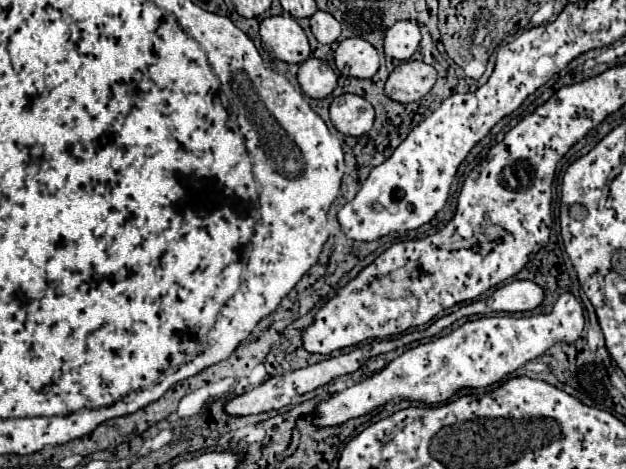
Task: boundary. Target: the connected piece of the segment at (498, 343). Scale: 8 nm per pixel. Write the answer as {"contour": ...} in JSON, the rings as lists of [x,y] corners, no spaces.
{"contour":[[[562,294],[553,310],[549,314],[539,314],[539,316],[485,316],[485,318],[477,318],[471,322],[465,322],[463,326],[455,328],[451,334],[447,336],[439,336],[433,338],[427,344],[417,344],[409,350],[405,350],[401,356],[397,356],[393,362],[389,362],[381,372],[353,384],[351,388],[343,390],[341,394],[331,396],[329,400],[321,402],[317,406],[317,414],[315,414],[315,424],[317,426],[339,426],[351,418],[359,418],[395,398],[407,398],[407,400],[417,400],[417,402],[427,402],[427,404],[439,404],[439,402],[447,402],[457,390],[461,388],[487,388],[495,382],[499,382],[501,378],[505,378],[507,374],[515,372],[519,366],[523,366],[525,362],[545,354],[555,342],[575,342],[581,332],[583,332],[583,324],[585,324],[585,316],[583,316],[583,308],[577,302],[577,298],[573,294]]]}

